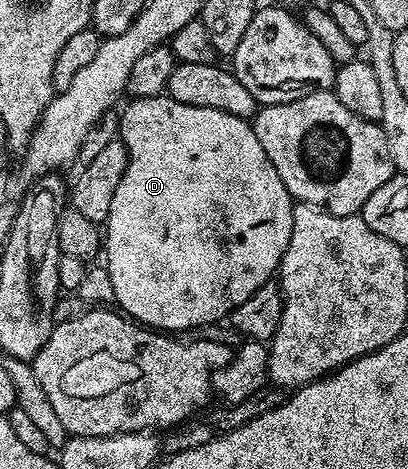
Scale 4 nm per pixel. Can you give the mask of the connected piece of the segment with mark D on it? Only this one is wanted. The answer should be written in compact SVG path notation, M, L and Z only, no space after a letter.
M165 93L152 96L149 100L133 101L131 105L133 106L129 112L123 111L118 121L118 132L124 136L126 151L130 157L128 168L120 180L120 188L116 188L116 196L112 196L110 215L104 223L104 267L112 280L114 302L122 305L120 310L123 315L159 332L193 332L199 326L221 323L237 306L244 304L244 300L248 300L252 292L267 285L277 275L278 266L292 236L294 202L288 188L284 188L284 180L276 176L276 168L272 168L268 152L264 152L260 140L256 140L256 132L247 119L220 112L216 108L196 108L192 104L180 104L168 100Z

